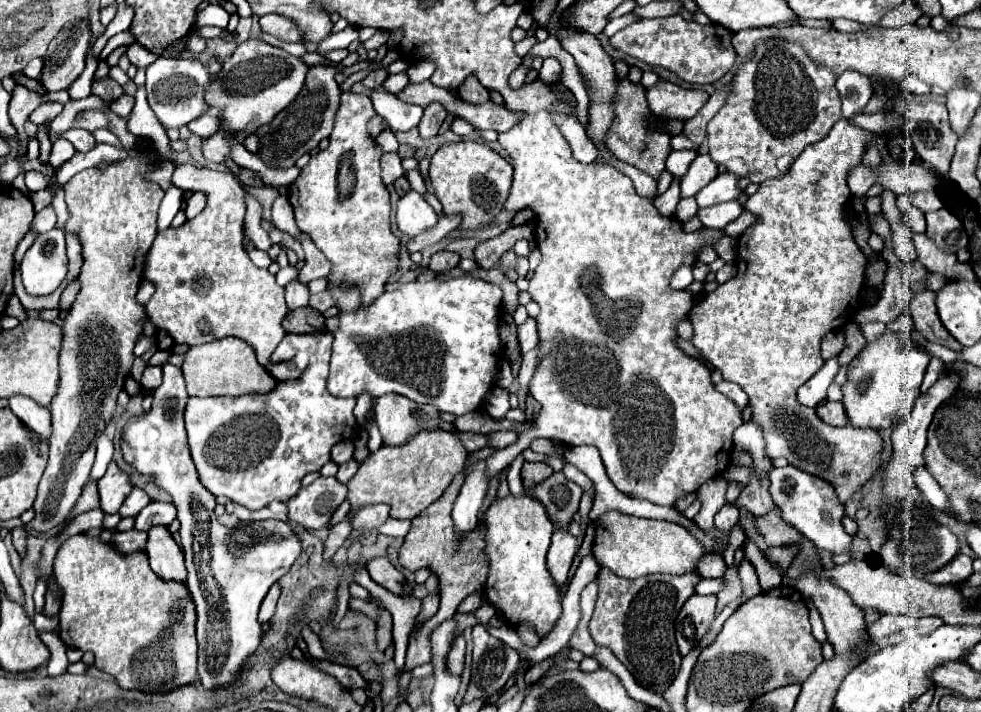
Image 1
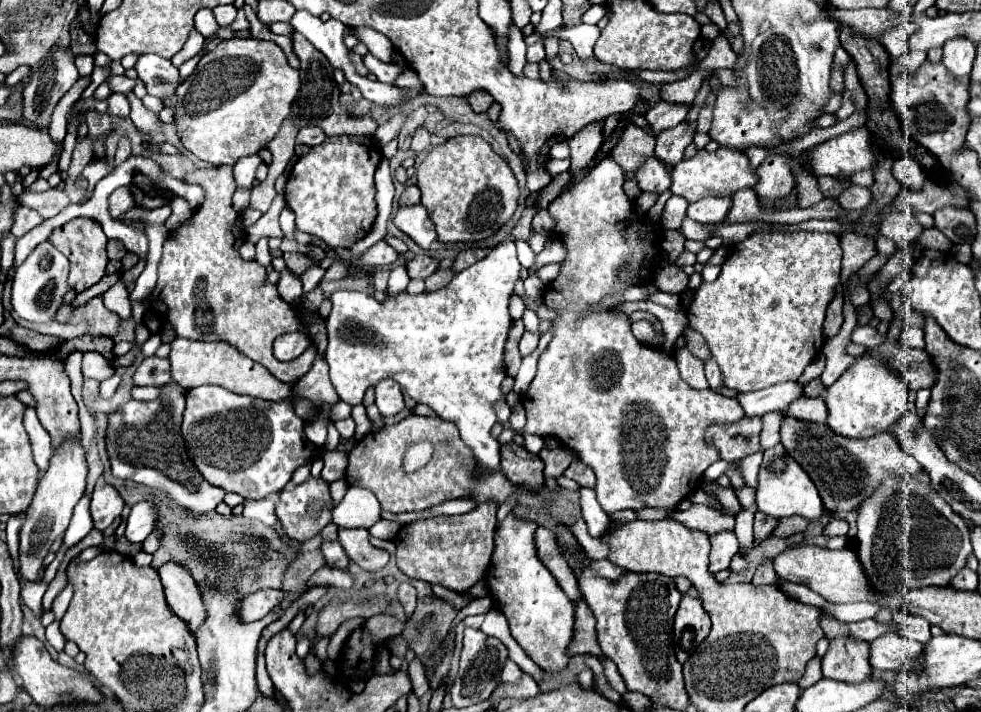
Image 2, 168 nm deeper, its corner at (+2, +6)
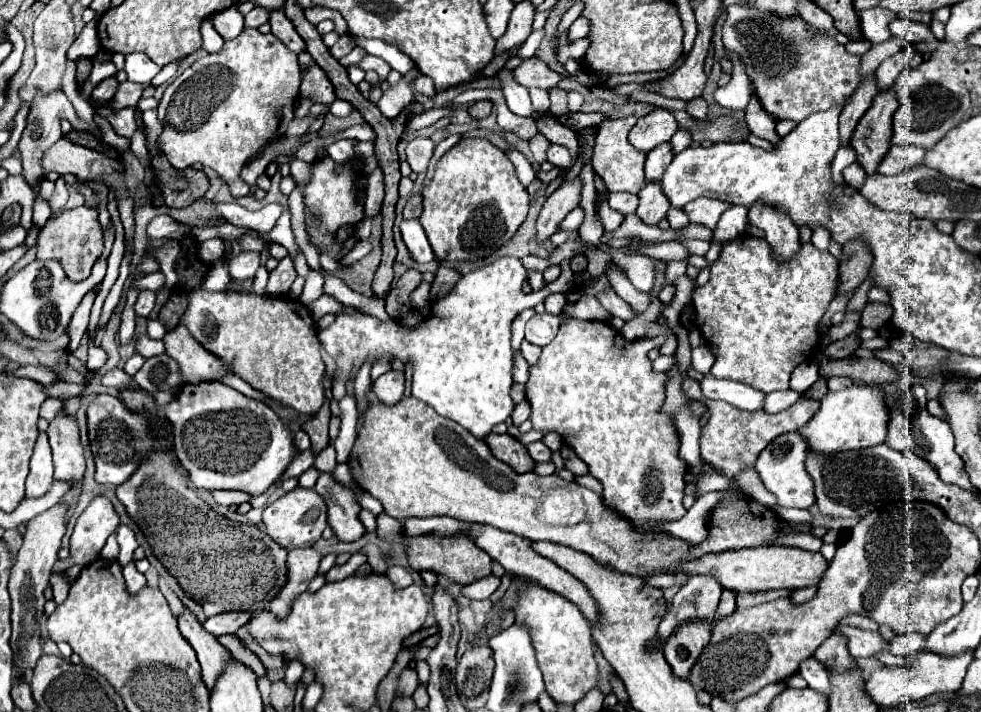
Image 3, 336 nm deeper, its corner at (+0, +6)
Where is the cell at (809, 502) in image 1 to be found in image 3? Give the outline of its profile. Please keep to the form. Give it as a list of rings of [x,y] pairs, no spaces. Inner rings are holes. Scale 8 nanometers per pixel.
[[[783,433],[775,437],[759,455],[755,463],[755,471],[759,473],[761,481],[765,483],[767,491],[777,497],[779,507],[795,507],[795,509],[809,509],[815,503],[813,479],[805,471],[805,441],[799,433]]]

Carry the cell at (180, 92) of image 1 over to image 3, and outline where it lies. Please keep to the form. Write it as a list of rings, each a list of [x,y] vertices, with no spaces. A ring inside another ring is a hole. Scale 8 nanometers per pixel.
[[[131,53],[125,57],[125,71],[129,81],[133,83],[141,83],[147,85],[151,83],[151,79],[161,71],[161,67],[157,63],[153,63],[147,55],[143,53]]]

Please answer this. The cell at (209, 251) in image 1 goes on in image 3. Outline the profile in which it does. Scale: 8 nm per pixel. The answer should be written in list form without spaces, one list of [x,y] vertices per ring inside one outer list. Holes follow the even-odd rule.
[[[187,235],[179,241],[179,245],[181,251],[177,255],[175,273],[179,275],[179,287],[187,291],[189,305],[181,323],[189,329],[189,333],[207,351],[231,365],[233,373],[245,379],[251,387],[299,413],[317,413],[323,405],[321,379],[325,365],[309,309],[287,295],[263,297],[255,293],[207,291],[203,289],[203,281],[211,265],[201,261],[199,243]]]

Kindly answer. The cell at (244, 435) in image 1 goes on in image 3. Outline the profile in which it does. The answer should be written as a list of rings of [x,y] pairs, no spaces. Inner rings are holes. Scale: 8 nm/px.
[[[221,381],[183,385],[177,399],[165,405],[165,415],[175,427],[175,453],[189,471],[191,483],[199,489],[237,489],[249,495],[261,495],[283,477],[289,463],[299,455],[289,423],[281,421],[269,405],[249,399]]]

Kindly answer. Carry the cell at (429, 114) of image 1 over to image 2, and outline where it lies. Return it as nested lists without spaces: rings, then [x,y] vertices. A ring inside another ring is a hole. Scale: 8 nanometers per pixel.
[[[419,127],[417,129],[417,133],[413,135],[413,141],[411,141],[411,151],[413,153],[423,153],[423,151],[427,151],[429,149],[429,133],[425,131],[425,127]]]

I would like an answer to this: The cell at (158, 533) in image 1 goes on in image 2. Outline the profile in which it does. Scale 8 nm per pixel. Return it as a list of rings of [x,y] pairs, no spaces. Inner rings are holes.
[[[167,561],[159,569],[159,577],[165,587],[167,605],[173,609],[173,613],[177,613],[179,619],[187,623],[189,631],[195,635],[197,627],[201,627],[201,621],[205,621],[205,607],[195,581],[175,561]]]

